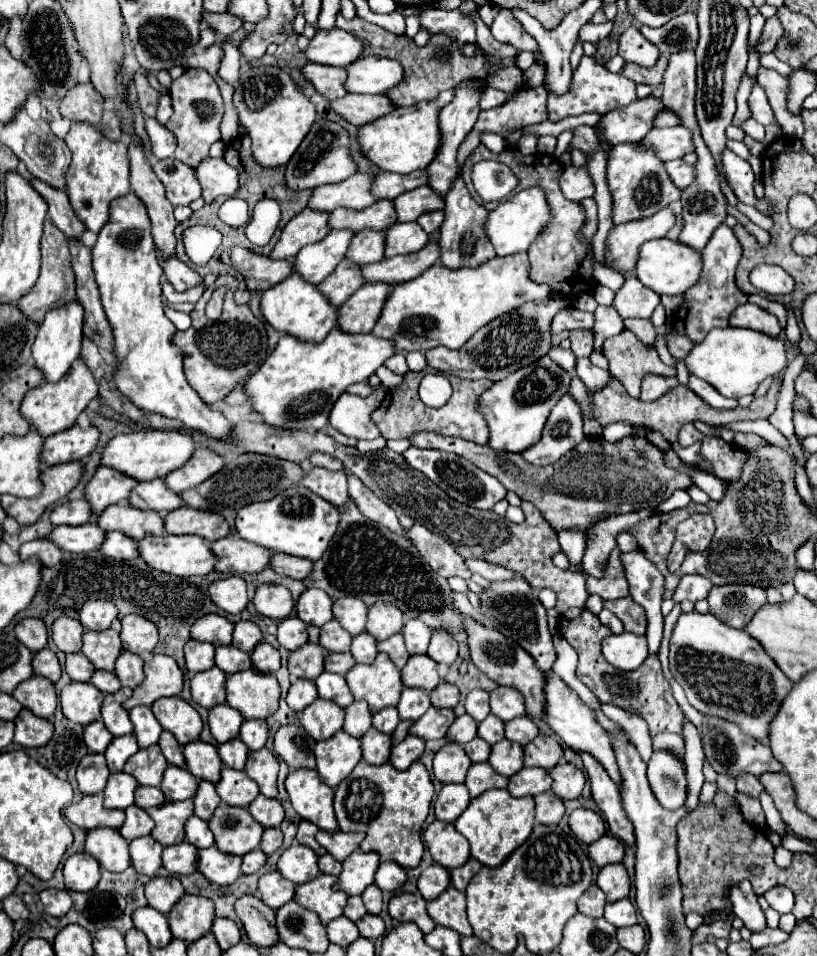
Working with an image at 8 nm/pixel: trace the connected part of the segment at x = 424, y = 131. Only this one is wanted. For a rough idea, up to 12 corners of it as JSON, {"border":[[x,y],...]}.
{"border":[[455,97],[396,108],[358,126],[382,172],[424,170],[440,146],[438,112]]}

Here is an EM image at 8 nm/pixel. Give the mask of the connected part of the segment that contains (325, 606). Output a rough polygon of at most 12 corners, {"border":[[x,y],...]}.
{"border":[[320,588],[306,590],[296,610],[308,626],[332,620],[332,600]]}

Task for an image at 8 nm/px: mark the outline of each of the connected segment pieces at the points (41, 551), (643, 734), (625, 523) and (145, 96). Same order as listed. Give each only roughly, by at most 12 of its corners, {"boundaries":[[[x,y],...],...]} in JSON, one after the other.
{"boundaries":[[[52,542],[22,544],[20,560],[36,558],[42,566],[56,566],[62,552]],[[602,704],[628,732],[644,760],[652,756],[648,724],[640,714]],[[646,510],[608,516],[586,532],[584,572],[604,576],[614,536],[648,516]],[[146,70],[134,76],[138,106],[144,116],[156,116],[158,92],[148,84]]]}

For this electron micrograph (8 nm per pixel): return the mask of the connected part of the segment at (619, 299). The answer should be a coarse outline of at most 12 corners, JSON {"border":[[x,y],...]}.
{"border":[[636,278],[616,292],[612,306],[626,318],[650,318],[660,296]]}

